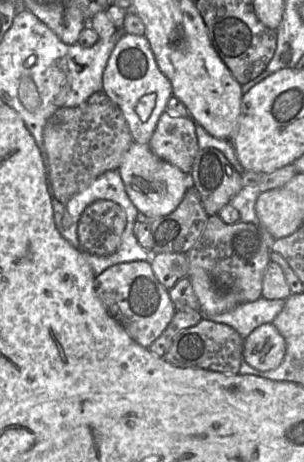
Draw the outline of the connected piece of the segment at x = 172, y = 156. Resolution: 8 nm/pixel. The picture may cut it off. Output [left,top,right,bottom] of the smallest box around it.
[149,110,199,174]

